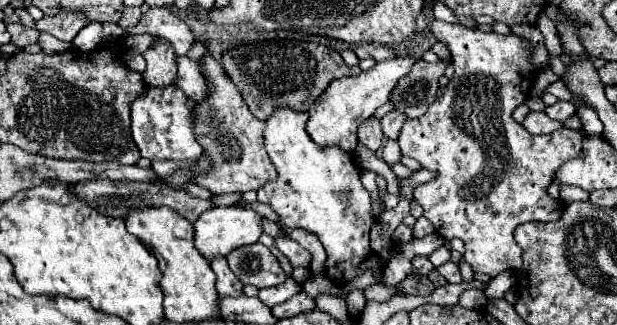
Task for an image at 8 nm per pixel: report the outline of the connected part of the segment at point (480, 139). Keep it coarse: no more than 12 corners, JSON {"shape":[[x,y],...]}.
{"shape":[[437,19],[455,77],[401,153],[437,173],[413,199],[475,273],[521,267],[517,225],[585,135],[511,117],[529,45]]}

